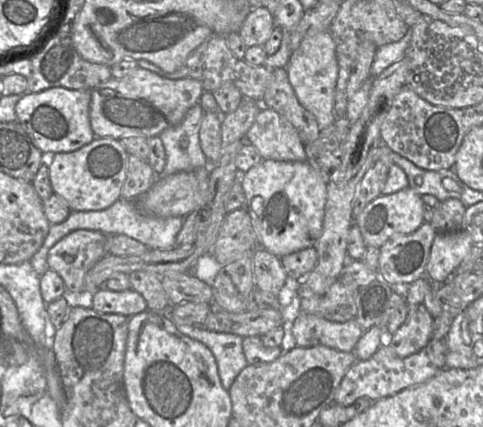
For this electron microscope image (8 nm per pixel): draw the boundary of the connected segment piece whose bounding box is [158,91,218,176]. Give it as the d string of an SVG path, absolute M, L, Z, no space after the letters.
M208 91L202 94L200 105L190 109L178 125L159 134L166 151L166 165L161 175L169 176L210 166L201 149L199 130L204 113L217 111L218 105L215 97Z

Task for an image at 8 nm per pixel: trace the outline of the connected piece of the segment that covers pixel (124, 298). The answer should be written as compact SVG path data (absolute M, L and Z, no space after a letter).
M98 288L92 294L91 308L99 312L122 314L130 317L148 310L145 298L132 289L113 291Z

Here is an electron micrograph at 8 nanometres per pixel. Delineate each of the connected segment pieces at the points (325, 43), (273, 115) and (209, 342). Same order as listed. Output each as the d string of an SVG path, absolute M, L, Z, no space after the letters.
M319 32L305 37L299 47L290 54L285 70L300 104L304 106L318 122L321 129L335 122L334 100L339 67L336 45L328 32Z
M262 109L245 134L245 140L253 145L263 159L284 162L305 162L305 144L285 117L271 109Z
M171 316L170 318L181 333L210 349L217 362L221 383L229 390L239 373L249 365L243 352L243 337L233 333L207 330L199 325L178 323Z

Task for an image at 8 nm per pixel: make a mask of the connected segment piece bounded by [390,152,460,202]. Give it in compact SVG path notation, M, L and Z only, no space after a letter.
M394 152L390 154L390 159L406 173L409 181L408 188L412 189L420 196L432 195L440 202L444 202L448 199L460 198L460 194L455 194L455 191L447 190L443 185L443 180L445 178L452 179L453 181L456 178L456 173L453 170L424 170Z

